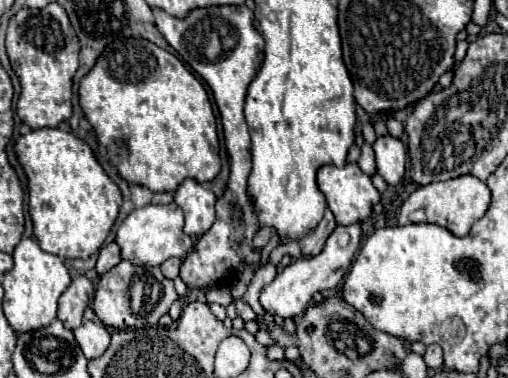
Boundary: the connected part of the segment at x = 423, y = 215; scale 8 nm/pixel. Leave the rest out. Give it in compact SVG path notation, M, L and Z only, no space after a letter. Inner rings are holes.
M461 175L449 181L429 183L425 187L419 187L415 193L411 193L411 197L403 203L399 211L399 225L435 223L449 229L457 237L465 237L471 231L473 223L481 219L481 215L485 215L489 203L491 203L489 187L473 175Z

